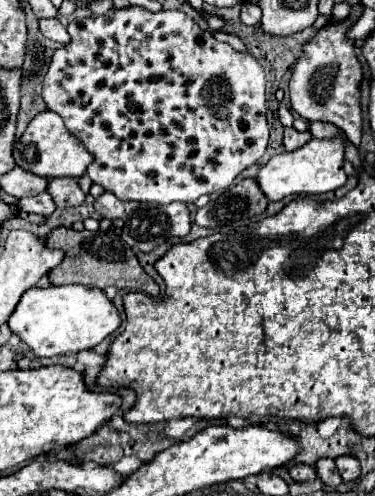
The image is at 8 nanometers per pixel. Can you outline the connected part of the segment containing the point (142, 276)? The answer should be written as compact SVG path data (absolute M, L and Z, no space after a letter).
M55 230L47 236L47 244L53 248L61 248L65 250L65 258L59 266L55 266L55 270L49 272L49 280L55 286L61 284L85 284L85 286L93 286L93 288L107 288L107 286L117 286L121 290L131 290L131 292L145 292L153 298L159 296L159 286L157 282L141 268L135 252L113 232L75 232L75 230Z

